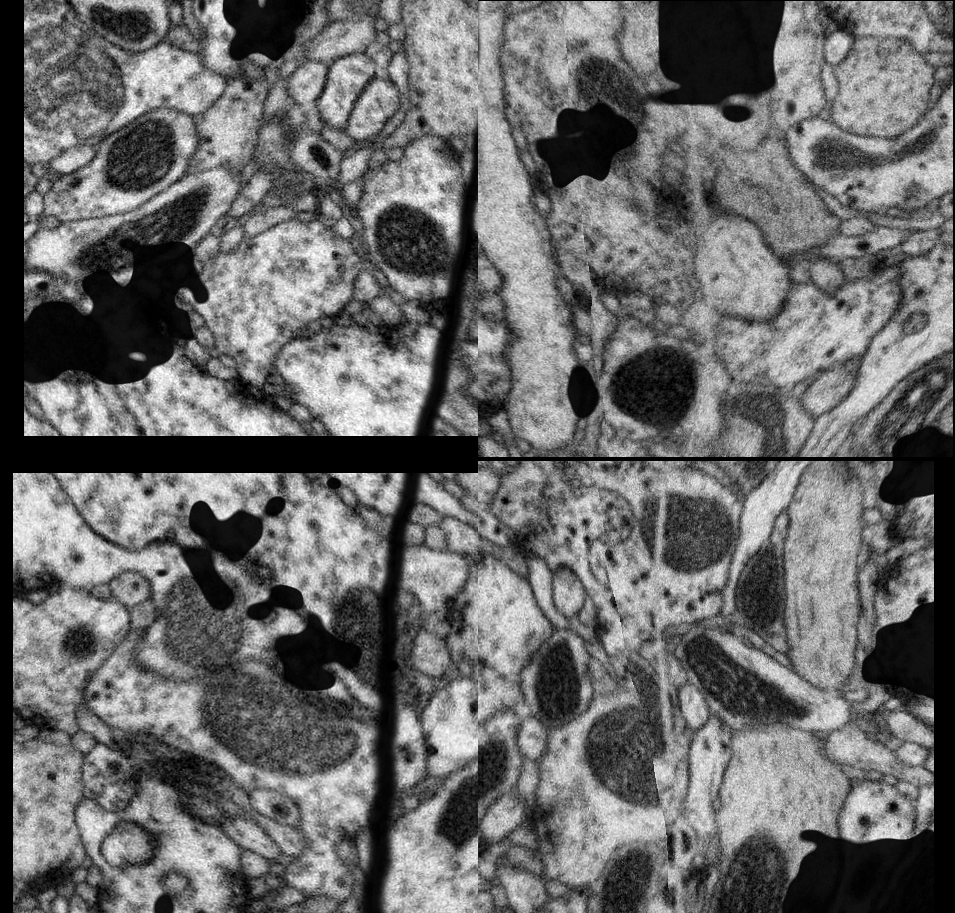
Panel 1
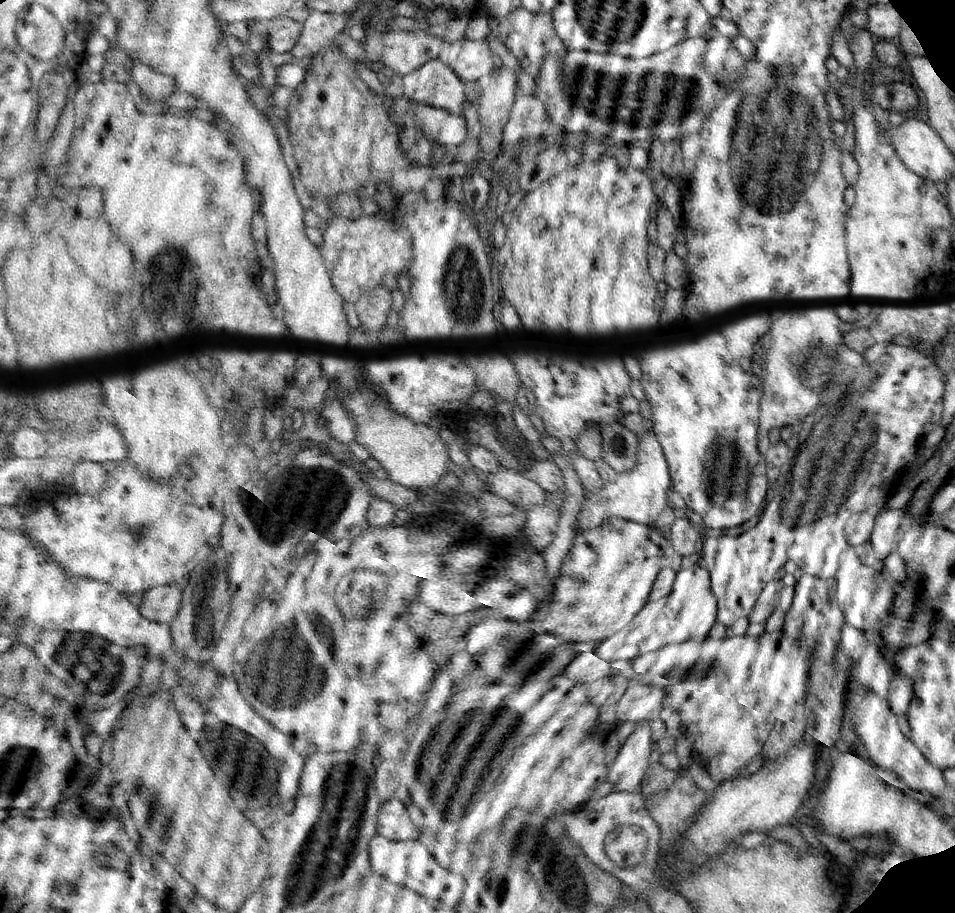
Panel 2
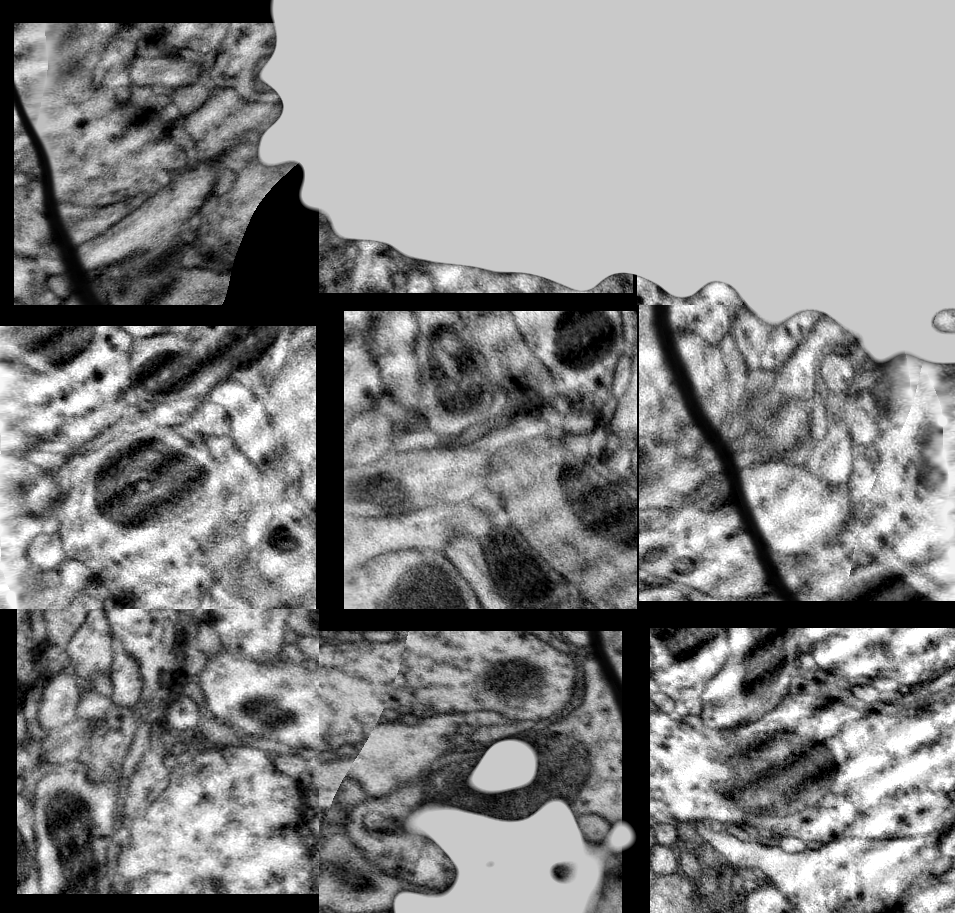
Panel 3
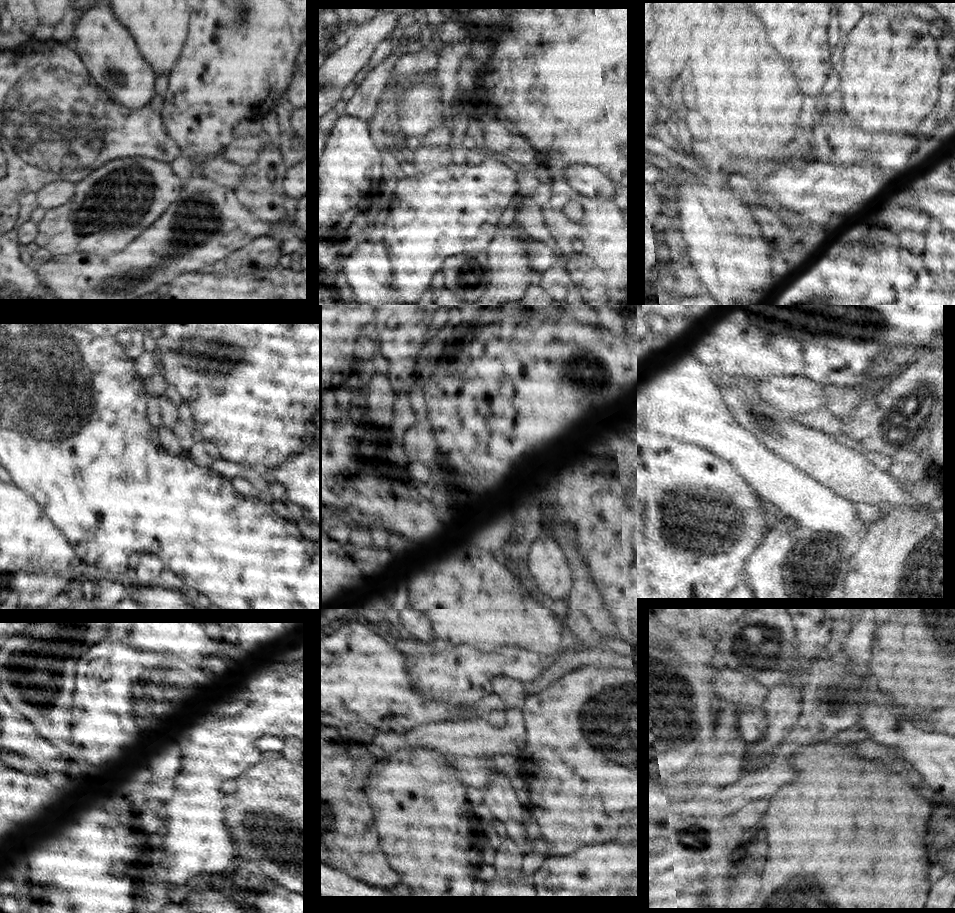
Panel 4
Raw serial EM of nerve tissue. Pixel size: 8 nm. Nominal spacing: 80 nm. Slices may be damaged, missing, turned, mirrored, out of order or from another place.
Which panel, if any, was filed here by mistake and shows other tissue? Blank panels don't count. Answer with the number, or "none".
none

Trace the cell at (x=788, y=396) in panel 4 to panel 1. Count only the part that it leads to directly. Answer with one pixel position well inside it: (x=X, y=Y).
(x=828, y=392)

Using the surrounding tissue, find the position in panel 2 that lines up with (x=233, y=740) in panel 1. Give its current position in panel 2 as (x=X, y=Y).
(x=855, y=467)

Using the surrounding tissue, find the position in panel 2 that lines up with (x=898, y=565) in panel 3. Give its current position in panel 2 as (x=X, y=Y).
(x=231, y=501)

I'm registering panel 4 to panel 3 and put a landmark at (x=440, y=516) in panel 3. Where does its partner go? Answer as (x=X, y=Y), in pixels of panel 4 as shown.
(x=802, y=486)

